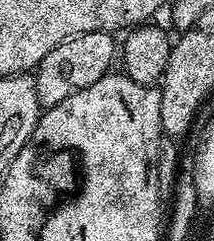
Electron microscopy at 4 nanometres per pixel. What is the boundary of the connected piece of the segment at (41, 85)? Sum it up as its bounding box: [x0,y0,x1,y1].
[32,30,116,108]

